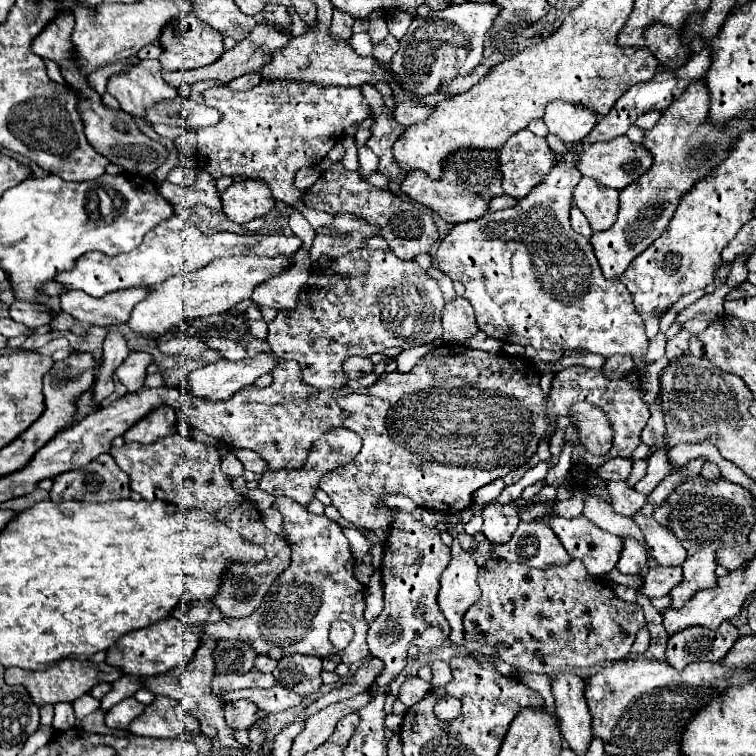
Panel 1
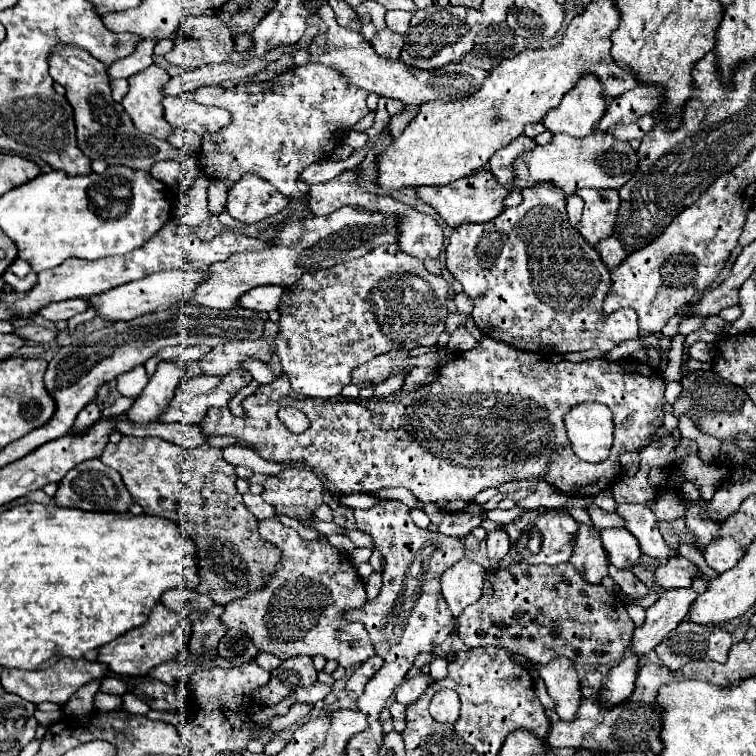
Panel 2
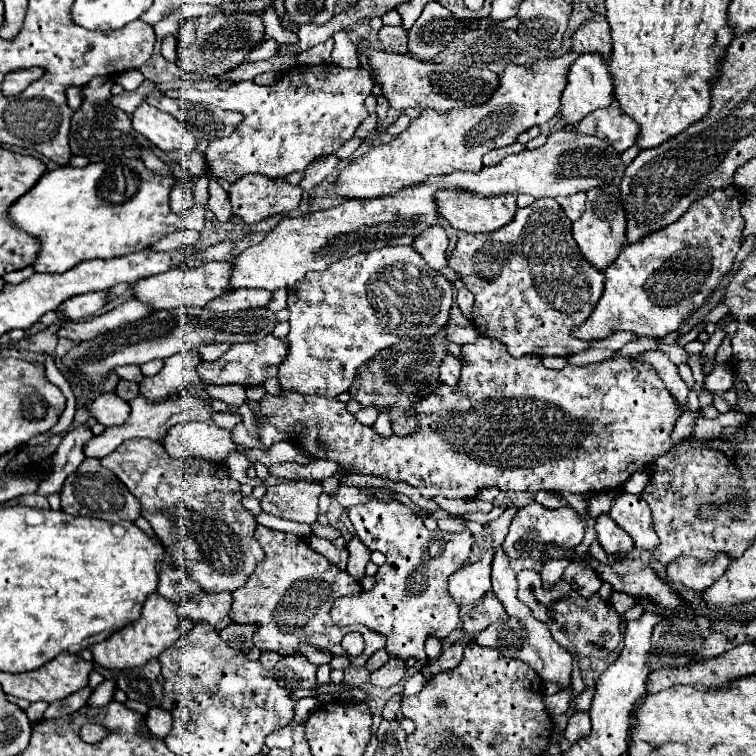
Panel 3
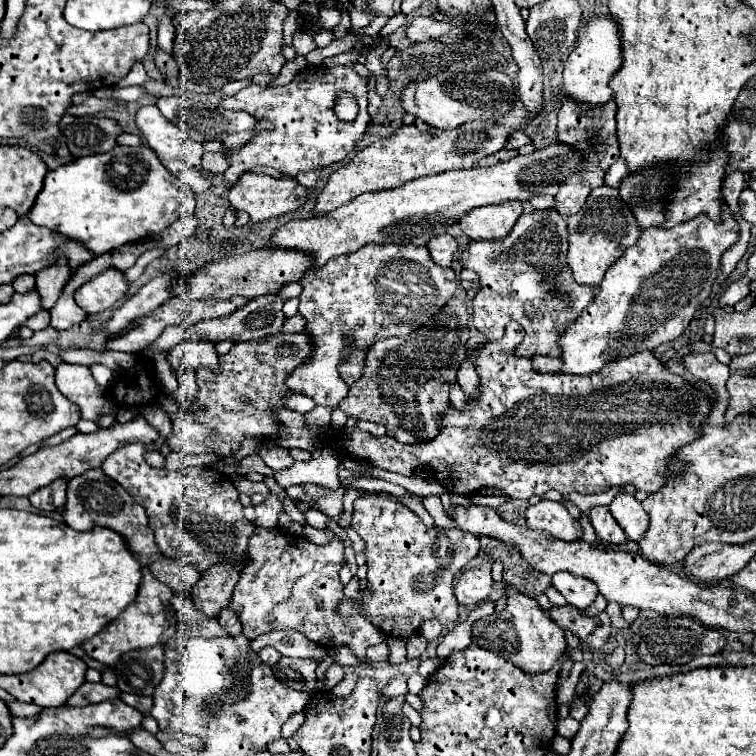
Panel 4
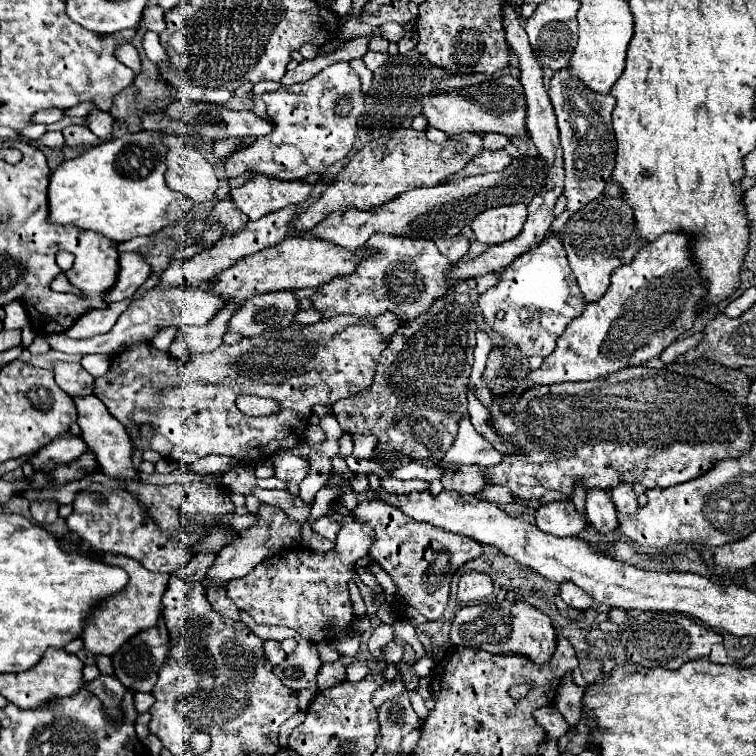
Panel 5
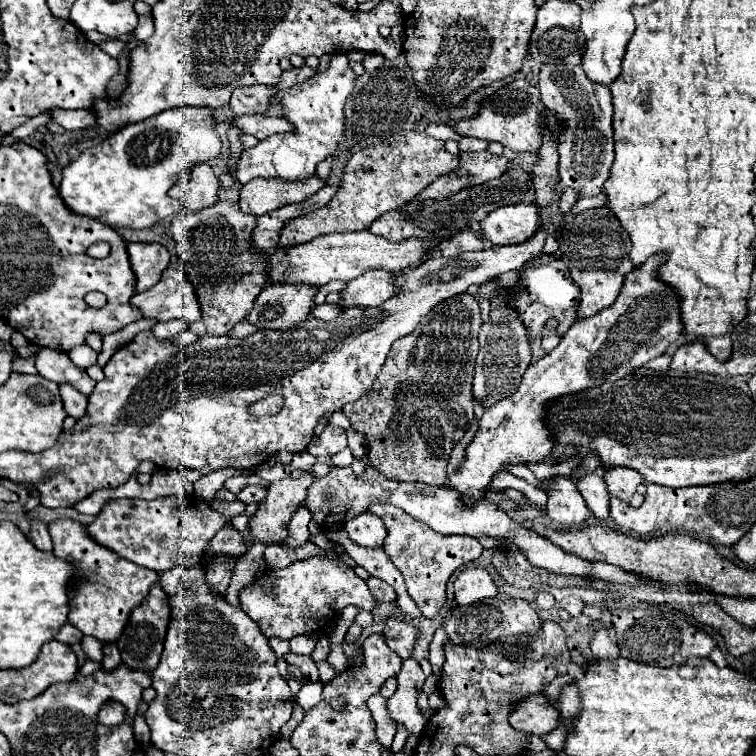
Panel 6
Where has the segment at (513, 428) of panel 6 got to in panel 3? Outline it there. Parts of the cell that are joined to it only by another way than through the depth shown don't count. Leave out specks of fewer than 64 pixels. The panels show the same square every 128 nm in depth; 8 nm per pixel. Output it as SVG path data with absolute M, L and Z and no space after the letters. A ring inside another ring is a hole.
M728 186L724 192L710 192L708 196L700 198L680 220L676 220L668 228L652 232L652 236L644 236L640 244L628 244L626 248L622 248L620 256L604 272L604 294L592 310L592 316L588 316L588 320L580 324L580 328L576 328L576 332L572 334L584 342L590 342L612 336L612 330L632 332L638 338L664 338L666 334L680 330L680 324L692 312L704 306L704 302L720 286L722 278L732 270L734 258L744 240L742 230L744 220L740 220L740 192L734 186Z

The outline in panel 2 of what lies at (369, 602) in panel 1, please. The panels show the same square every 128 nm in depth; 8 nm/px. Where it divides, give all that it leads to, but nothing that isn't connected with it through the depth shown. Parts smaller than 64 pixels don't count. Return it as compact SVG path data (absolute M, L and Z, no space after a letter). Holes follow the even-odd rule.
M372 572L366 580L366 594L368 594L368 600L376 598L378 592L380 592L380 586L382 586L382 574L380 572Z

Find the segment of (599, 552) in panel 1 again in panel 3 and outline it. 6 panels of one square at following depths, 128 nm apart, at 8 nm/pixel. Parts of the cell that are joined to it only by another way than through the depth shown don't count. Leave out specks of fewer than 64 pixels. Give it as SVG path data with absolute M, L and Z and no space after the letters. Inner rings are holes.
M578 562L568 564L568 568L562 574L562 580L568 580L584 598L596 594L602 586L602 580L598 578L598 574L590 566L584 566Z

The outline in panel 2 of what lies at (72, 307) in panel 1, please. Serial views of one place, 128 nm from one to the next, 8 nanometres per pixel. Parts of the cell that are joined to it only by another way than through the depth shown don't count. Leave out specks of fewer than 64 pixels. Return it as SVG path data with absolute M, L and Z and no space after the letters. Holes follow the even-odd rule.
M200 270L200 272L160 272L160 274L152 274L146 276L144 280L134 280L132 284L122 284L120 288L112 288L100 296L92 296L88 298L88 302L92 306L98 308L98 314L108 318L108 320L132 320L136 316L148 314L148 312L156 312L156 310L164 310L168 308L168 304L172 304L172 300L182 300L188 302L192 300L192 292L196 290L196 284L200 284L200 280L204 280L204 276L208 276L208 272Z

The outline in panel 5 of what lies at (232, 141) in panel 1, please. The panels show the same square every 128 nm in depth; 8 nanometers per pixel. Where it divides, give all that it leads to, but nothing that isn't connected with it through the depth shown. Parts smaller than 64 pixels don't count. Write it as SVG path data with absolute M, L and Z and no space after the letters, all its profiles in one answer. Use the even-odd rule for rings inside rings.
M336 62L306 82L282 86L276 92L262 94L262 100L268 108L270 120L274 122L274 132L256 138L250 146L234 152L226 160L228 178L254 172L280 180L302 180L308 174L326 172L330 164L342 160L352 150L356 122L364 108L364 100L360 78L348 62ZM340 98L346 98L352 104L348 116L336 114L336 102Z

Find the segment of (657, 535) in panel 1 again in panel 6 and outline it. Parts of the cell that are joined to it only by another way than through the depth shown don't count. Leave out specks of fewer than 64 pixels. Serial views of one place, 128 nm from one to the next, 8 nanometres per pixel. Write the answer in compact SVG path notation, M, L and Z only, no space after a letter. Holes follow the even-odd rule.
M608 468L608 472L604 472L604 482L610 494L628 502L634 496L638 484L642 484L644 480L632 468Z

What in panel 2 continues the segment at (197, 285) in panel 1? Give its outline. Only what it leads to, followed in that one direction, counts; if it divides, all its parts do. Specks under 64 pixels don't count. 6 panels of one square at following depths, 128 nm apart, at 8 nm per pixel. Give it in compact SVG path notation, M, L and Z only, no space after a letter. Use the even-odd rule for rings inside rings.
M356 206L338 208L326 216L312 216L286 224L272 240L272 248L262 252L238 252L226 262L212 264L208 280L196 288L194 304L216 310L234 308L238 298L256 286L292 286L304 272L316 272L334 264L360 258L372 248L398 242L398 216L384 216L382 212L368 212Z

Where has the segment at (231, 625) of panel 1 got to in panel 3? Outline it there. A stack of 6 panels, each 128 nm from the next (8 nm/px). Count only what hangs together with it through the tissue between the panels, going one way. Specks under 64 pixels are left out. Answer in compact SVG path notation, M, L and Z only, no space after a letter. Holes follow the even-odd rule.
M264 526L256 528L256 540L264 548L264 560L256 566L248 582L232 592L234 602L230 610L230 618L240 624L256 624L258 630L254 632L254 644L256 648L274 650L282 656L294 654L298 644L312 644L320 650L328 650L334 656L346 654L342 648L342 638L346 632L360 632L364 638L364 652L356 656L354 664L364 666L368 658L386 646L384 636L378 632L372 632L366 626L352 626L352 628L340 628L330 618L330 608L336 598L344 594L358 594L362 588L360 584L348 576L348 572L342 572L338 566L330 564L322 554L314 552L304 538L296 534L286 534L278 530L270 530Z

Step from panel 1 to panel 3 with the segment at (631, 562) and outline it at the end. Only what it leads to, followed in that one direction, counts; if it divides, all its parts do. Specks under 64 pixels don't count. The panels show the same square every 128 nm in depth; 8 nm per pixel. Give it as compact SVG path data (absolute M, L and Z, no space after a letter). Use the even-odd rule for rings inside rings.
M600 514L596 518L594 528L598 532L598 540L600 540L602 548L606 550L606 554L628 554L628 552L632 552L632 548L634 548L632 538L608 514Z

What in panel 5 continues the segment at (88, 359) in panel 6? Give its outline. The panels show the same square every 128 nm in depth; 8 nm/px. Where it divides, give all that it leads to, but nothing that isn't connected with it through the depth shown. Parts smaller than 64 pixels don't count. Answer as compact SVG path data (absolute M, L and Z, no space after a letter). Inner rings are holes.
M154 286L154 288L146 290L140 298L134 298L130 302L128 310L120 314L116 326L108 334L94 336L88 340L72 340L66 334L52 334L46 340L54 350L60 350L66 354L80 354L80 356L84 356L84 354L106 354L106 356L110 356L110 354L126 350L132 344L150 342L152 336L160 328L166 328L172 324L176 324L176 326L202 326L222 306L224 306L224 302L218 296L206 292L204 288L158 288L158 286Z

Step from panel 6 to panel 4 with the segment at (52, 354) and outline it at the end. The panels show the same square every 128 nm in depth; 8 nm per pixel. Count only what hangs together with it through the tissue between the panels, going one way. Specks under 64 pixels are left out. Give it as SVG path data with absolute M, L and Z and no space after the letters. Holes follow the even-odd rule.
M64 362L55 368L55 383L58 390L74 404L80 406L80 414L84 420L98 418L102 408L112 408L116 414L118 408L110 400L108 392L96 384L88 366Z

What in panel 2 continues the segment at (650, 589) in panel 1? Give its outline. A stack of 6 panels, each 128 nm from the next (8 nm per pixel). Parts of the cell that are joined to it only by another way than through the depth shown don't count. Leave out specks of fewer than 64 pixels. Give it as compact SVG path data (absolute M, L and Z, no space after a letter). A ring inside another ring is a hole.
M672 556L672 560L666 560L656 568L656 582L666 590L688 588L696 578L708 580L708 576L702 574L696 564L688 562L682 556Z

